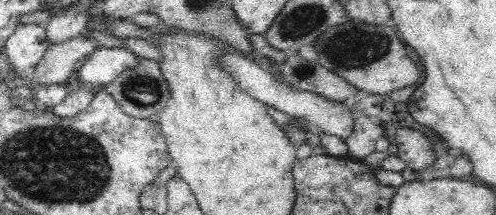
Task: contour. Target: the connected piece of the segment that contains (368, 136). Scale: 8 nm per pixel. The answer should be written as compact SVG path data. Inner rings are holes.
M356 113L354 117L353 134L344 139L348 146L349 154L358 160L369 156L375 150L375 143L382 136L383 125L376 119Z

